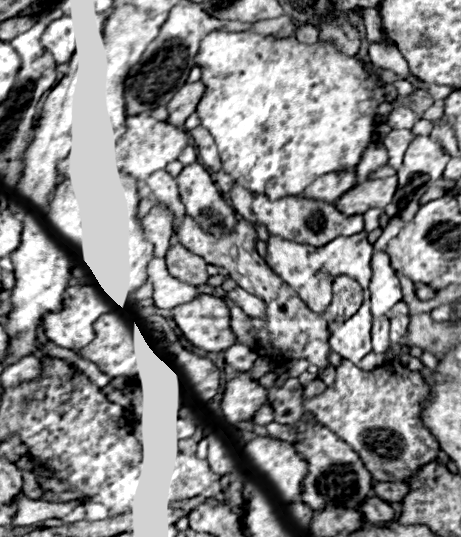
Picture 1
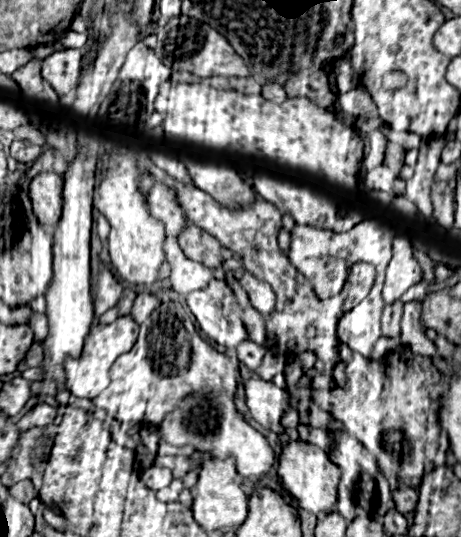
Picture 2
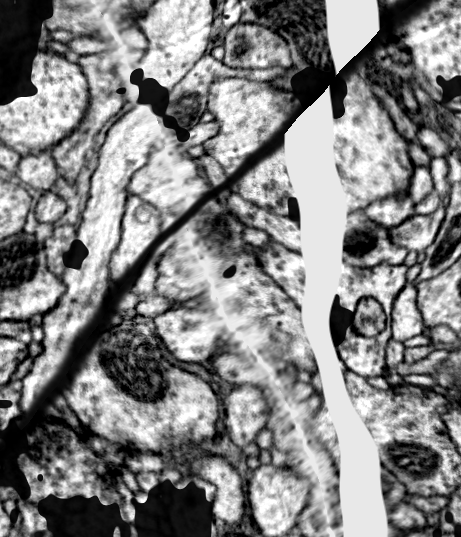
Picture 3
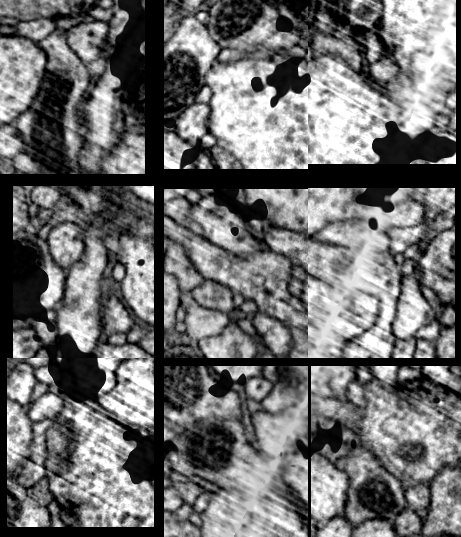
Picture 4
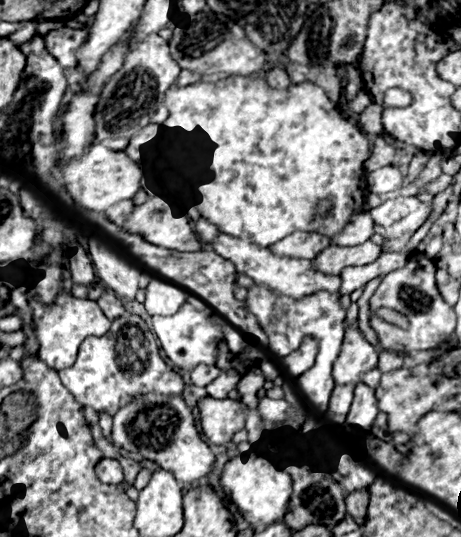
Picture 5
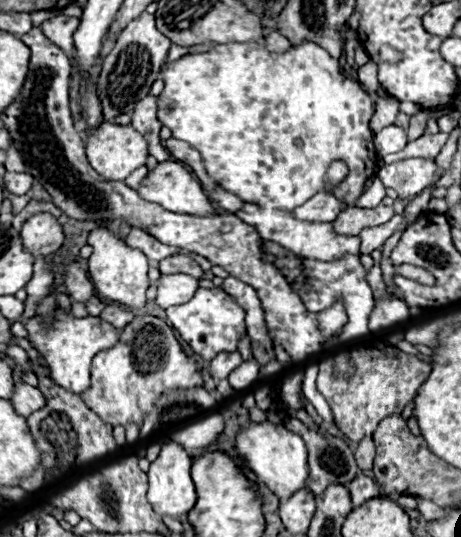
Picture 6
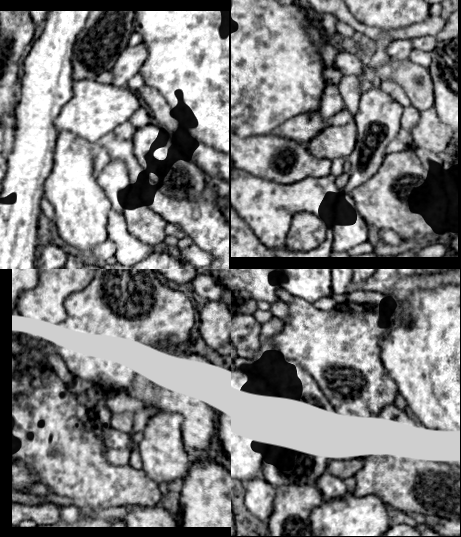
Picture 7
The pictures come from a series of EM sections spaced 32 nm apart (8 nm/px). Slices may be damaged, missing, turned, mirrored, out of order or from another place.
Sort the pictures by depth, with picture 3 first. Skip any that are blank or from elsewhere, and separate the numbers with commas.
3, 7, 1, 2, 4, 5, 6

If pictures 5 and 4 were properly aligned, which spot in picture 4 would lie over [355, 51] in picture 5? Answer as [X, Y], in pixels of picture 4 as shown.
[374, 17]

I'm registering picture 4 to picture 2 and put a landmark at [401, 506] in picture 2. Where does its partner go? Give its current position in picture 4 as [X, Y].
[415, 505]

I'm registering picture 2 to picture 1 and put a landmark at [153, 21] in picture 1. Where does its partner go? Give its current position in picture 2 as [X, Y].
[115, 61]

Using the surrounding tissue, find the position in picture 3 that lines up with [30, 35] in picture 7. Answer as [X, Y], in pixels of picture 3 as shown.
[118, 109]

